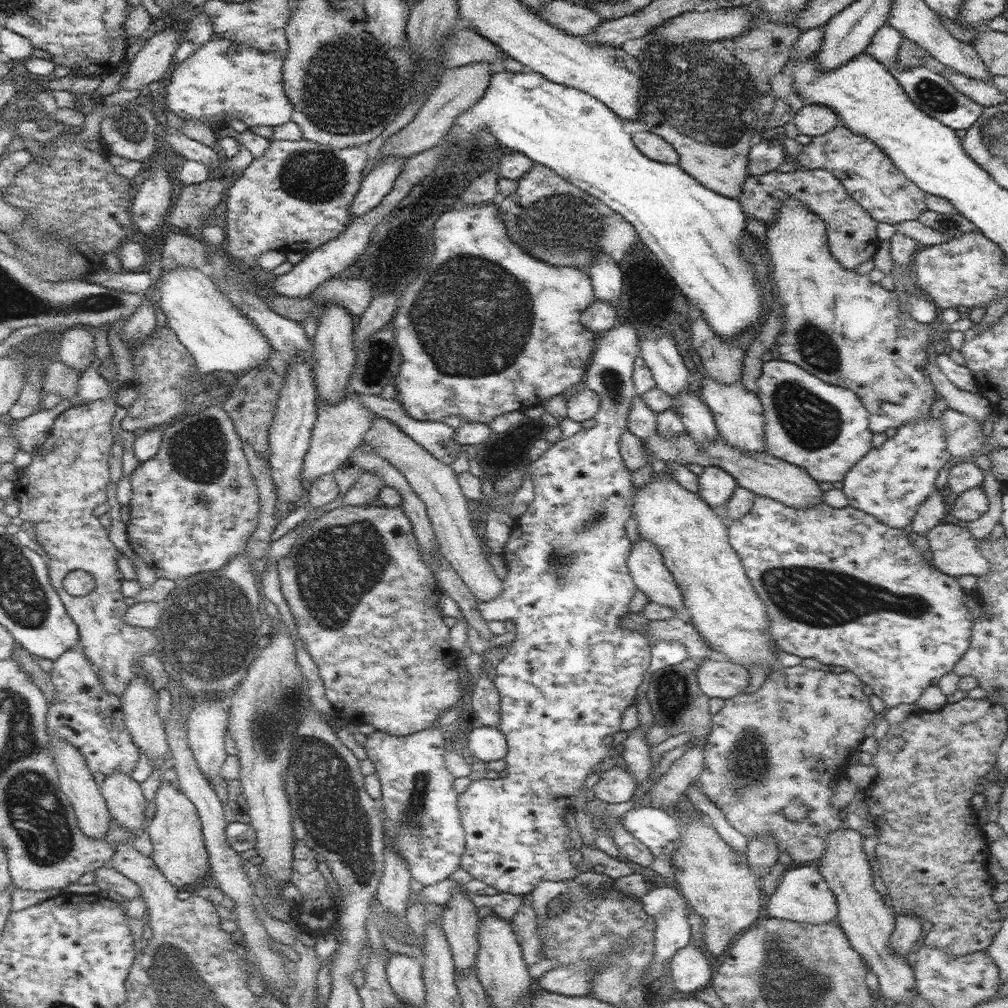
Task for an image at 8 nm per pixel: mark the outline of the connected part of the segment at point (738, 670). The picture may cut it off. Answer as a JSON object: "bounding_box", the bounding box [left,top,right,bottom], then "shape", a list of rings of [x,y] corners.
{"bounding_box":[696,658,750,699],"shape":[[[705,658],[699,661],[696,680],[700,690],[710,698],[728,699],[743,694],[750,684],[750,674],[744,666],[725,658]]]}

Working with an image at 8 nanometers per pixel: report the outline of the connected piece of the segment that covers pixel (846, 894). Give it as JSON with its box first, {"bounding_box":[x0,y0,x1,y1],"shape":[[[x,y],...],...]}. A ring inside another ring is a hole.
{"bounding_box":[818,827,919,1005],"shape":[[[850,827],[831,832],[825,840],[818,869],[836,897],[840,927],[852,948],[860,954],[870,971],[876,974],[882,998],[888,999],[891,1005],[909,1002],[919,995],[915,974],[906,957],[896,955],[897,952],[891,947],[890,937],[895,929],[896,916],[874,888],[872,869],[862,845],[863,838],[860,832]]]}

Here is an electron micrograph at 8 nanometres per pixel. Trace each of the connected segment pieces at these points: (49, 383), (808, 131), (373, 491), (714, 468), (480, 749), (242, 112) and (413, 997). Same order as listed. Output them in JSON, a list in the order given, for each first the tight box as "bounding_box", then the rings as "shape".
[{"bounding_box":[43,358,81,397],"shape":[[[55,358],[46,365],[43,376],[44,396],[50,393],[64,397],[76,396],[81,372],[70,368],[64,361]]]},{"bounding_box":[793,104,840,137],"shape":[[[823,104],[804,105],[793,119],[800,134],[816,137],[830,132],[840,121],[833,110]]]},{"bounding_box":[343,471,383,506],"shape":[[[362,471],[350,487],[343,489],[343,504],[350,506],[369,506],[378,500],[383,480],[368,471]]]},{"bounding_box":[696,465,738,517],"shape":[[[710,465],[699,474],[699,491],[696,493],[705,500],[710,508],[725,517],[727,509],[725,504],[738,486],[736,479],[728,474],[726,469],[718,465]]]},{"bounding_box":[467,724,508,763],"shape":[[[477,724],[467,732],[467,739],[473,760],[486,763],[504,760],[506,757],[508,744],[504,733],[498,728]]]},{"bounding_box":[162,37,293,127],"shape":[[[213,37],[194,54],[169,73],[162,100],[166,109],[181,119],[204,123],[214,127],[214,122],[229,126],[227,116],[251,126],[275,126],[291,121],[293,104],[286,96],[283,85],[285,57],[261,53],[252,47],[235,45],[230,39]]]},{"bounding_box":[386,953,425,1007],"shape":[[[392,953],[386,967],[386,976],[395,993],[415,1007],[423,1007],[425,982],[420,958],[400,953]]]}]

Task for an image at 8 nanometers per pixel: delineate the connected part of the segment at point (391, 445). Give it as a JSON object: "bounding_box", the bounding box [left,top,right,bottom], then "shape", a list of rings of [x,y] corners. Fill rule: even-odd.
{"bounding_box":[362,415,503,602],"shape":[[[378,415],[374,416],[362,443],[371,446],[406,477],[413,491],[425,504],[434,534],[441,546],[440,554],[456,569],[479,602],[492,602],[502,592],[503,580],[498,579],[487,557],[482,554],[481,538],[471,525],[468,498],[458,484],[454,469],[414,442],[397,424]]]}

